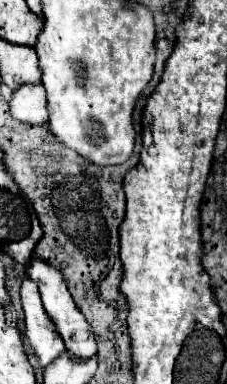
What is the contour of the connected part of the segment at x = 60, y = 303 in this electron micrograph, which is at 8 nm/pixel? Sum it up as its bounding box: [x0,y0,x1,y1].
[27,255,97,359]

